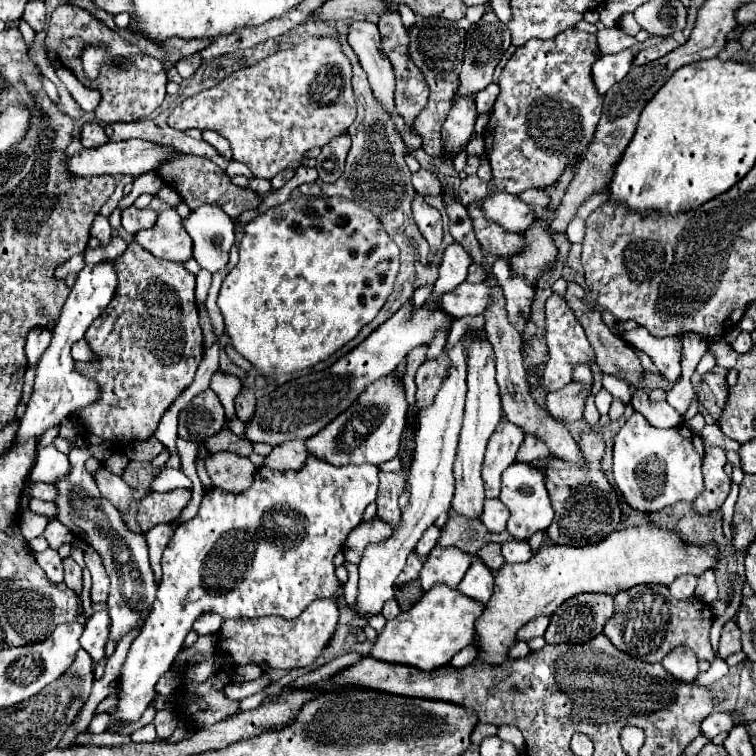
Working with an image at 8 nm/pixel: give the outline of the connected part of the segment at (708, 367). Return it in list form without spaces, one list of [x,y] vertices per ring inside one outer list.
[[[709,350],[705,353],[705,355],[699,361],[695,372],[703,375],[709,371],[711,371],[716,366],[715,357],[711,354]]]

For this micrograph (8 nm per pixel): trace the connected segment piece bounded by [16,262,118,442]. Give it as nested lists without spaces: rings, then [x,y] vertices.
[[[98,262],[98,264],[86,264],[76,278],[76,284],[62,308],[62,316],[52,332],[52,340],[50,346],[46,348],[46,352],[42,354],[38,368],[36,368],[36,380],[34,380],[34,390],[32,390],[32,398],[26,406],[26,414],[20,420],[20,428],[16,434],[16,442],[24,442],[28,438],[40,438],[42,432],[50,426],[60,424],[64,418],[68,418],[74,410],[84,408],[88,404],[94,404],[96,400],[100,400],[100,386],[96,384],[94,378],[86,378],[82,374],[76,372],[74,368],[74,360],[70,356],[70,346],[84,338],[86,328],[92,324],[92,320],[96,320],[102,310],[106,308],[106,304],[112,300],[112,294],[116,290],[118,284],[118,276],[116,276],[116,268],[112,262]]]

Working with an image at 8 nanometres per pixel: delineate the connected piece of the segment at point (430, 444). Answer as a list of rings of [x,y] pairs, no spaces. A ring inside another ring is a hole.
[[[456,344],[448,350],[450,368],[448,374],[432,402],[432,406],[420,410],[416,418],[416,450],[410,468],[410,500],[402,510],[402,518],[398,528],[394,528],[392,536],[380,544],[370,544],[362,560],[358,564],[358,596],[352,612],[360,618],[370,618],[380,614],[386,600],[394,596],[394,580],[402,572],[408,554],[414,550],[422,534],[436,522],[436,518],[450,510],[450,500],[454,494],[454,476],[452,464],[458,446],[458,434],[464,414],[464,398],[466,398],[466,356],[464,344]]]

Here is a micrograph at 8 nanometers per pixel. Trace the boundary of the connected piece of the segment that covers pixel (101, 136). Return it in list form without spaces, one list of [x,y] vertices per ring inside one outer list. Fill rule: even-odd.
[[[86,124],[82,130],[84,148],[98,148],[108,142],[108,136],[100,124]]]

